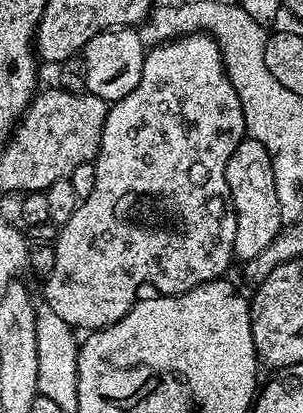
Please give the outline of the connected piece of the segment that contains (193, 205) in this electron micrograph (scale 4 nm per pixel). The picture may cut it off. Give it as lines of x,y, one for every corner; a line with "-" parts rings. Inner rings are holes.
185,35
180,39
171,39
167,45
159,45
155,50
148,52
143,59
143,74
141,83
129,95
125,95
120,101
114,102
108,108
105,127
101,135
101,147
99,154
95,156
96,183
89,197
80,200
73,215
58,230
59,238
53,241
55,247
55,262
53,271
42,282
43,297
47,300
46,308
53,315
65,319
65,323
79,331
94,331
104,329
115,321
120,321
131,306
140,296
139,288
151,281
152,290
163,295
187,293
193,287
205,284
206,281
214,281
222,278
223,273
233,262
233,246
235,244
234,232
229,231
229,205
225,198
228,196
227,188
227,164
229,155
245,139
247,124
243,118
241,101
237,99
237,93
231,80
227,78
223,68
223,58
219,54
219,46
209,35

